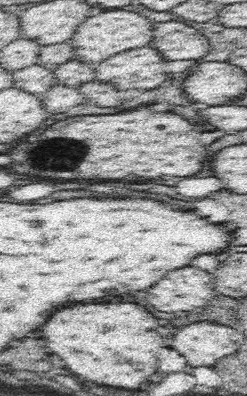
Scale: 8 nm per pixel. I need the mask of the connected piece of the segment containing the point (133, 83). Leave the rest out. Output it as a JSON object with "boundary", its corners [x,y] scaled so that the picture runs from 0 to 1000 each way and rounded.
{"boundary":[[[611,114],[518,124],[389,164],[389,199],[490,227],[628,225],[684,207],[672,157]]]}

